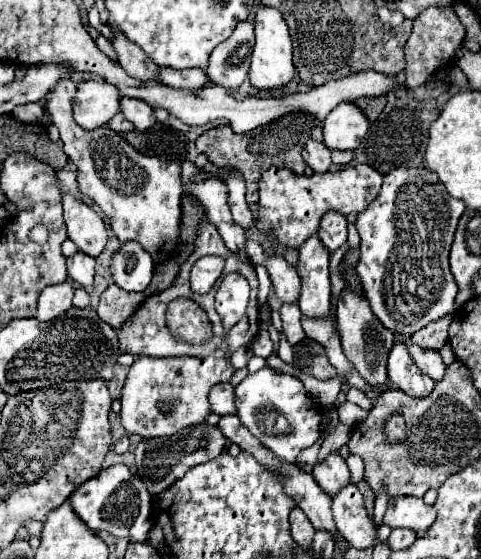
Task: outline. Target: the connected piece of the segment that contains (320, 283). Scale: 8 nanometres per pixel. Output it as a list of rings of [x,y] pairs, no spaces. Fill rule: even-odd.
[[[312,236],[298,248],[300,262],[296,266],[302,278],[302,294],[300,294],[300,312],[312,320],[324,320],[332,316],[332,290],[330,290],[330,254],[318,236]]]

